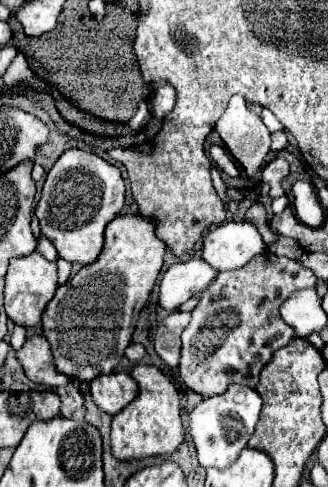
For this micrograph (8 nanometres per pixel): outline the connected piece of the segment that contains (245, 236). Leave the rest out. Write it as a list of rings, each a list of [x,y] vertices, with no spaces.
[[[226,221],[220,227],[208,231],[208,235],[204,237],[202,243],[204,243],[202,245],[202,259],[218,271],[238,269],[238,267],[246,265],[254,255],[262,255],[266,251],[266,245],[260,237],[256,225],[250,221]]]

